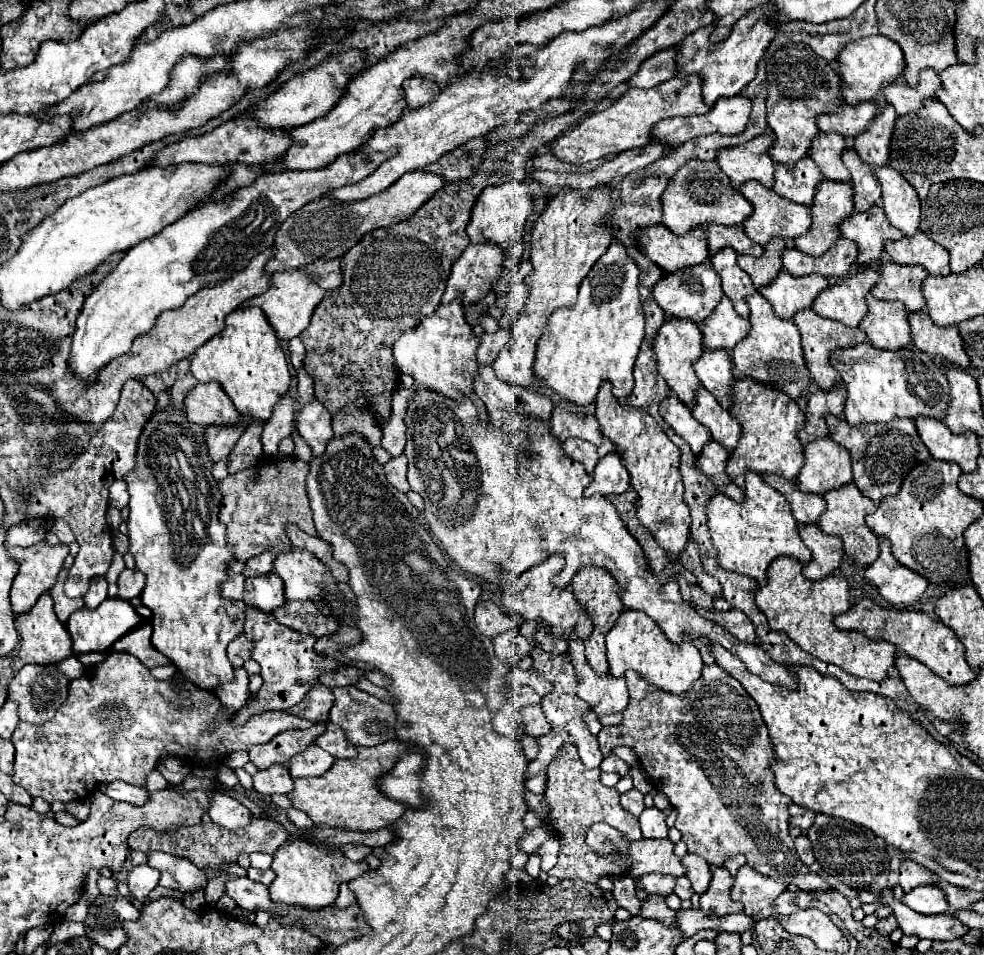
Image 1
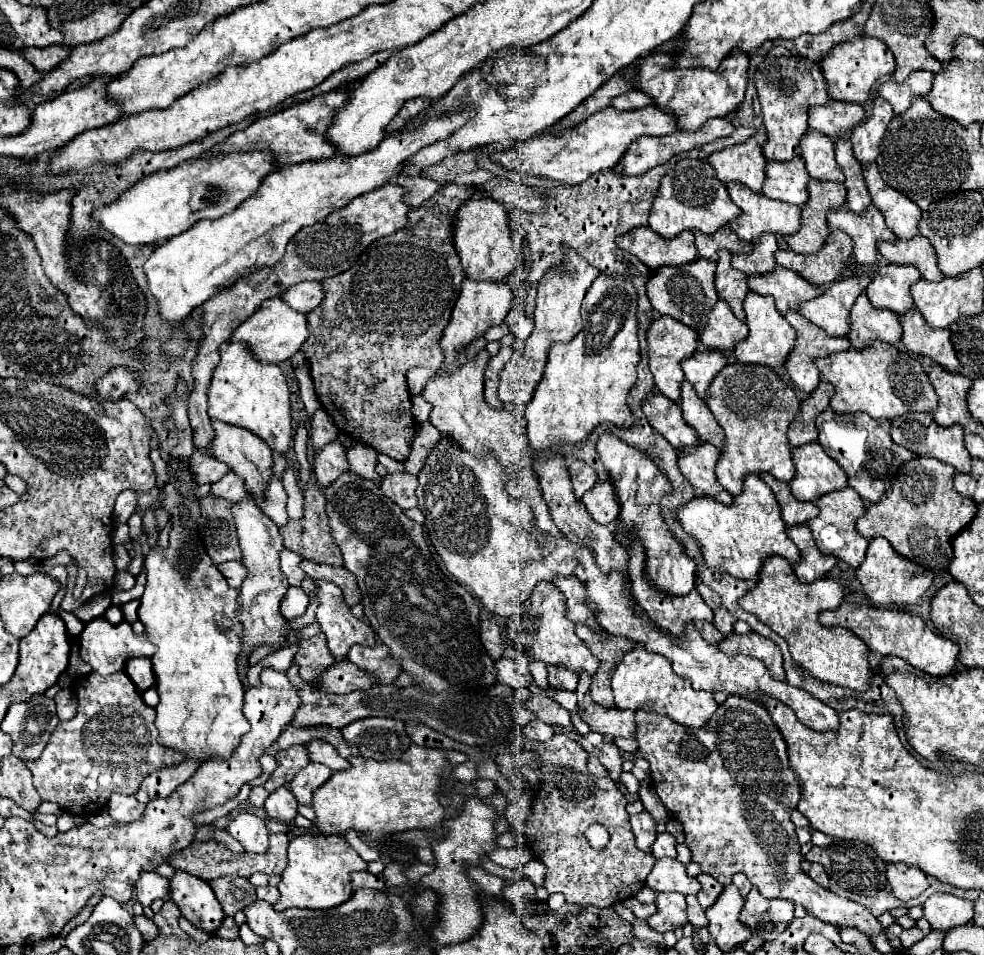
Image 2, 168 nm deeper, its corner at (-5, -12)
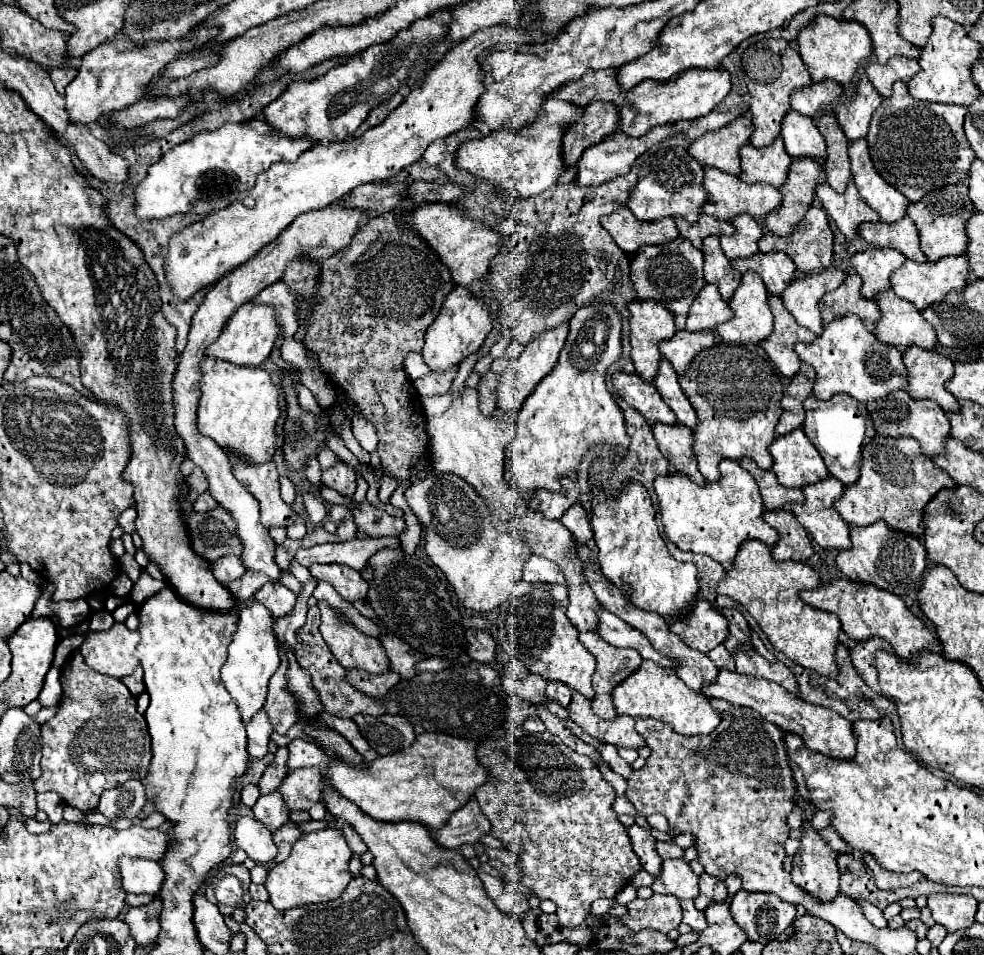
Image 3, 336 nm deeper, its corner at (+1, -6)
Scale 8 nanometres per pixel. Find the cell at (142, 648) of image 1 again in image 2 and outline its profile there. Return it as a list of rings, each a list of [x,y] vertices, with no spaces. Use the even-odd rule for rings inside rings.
[[[134,657],[132,661],[128,661],[126,673],[140,691],[146,691],[156,683],[156,675],[152,673],[152,663],[148,657]]]

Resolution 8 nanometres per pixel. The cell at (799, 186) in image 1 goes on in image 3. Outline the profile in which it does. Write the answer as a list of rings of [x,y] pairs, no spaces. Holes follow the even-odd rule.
[[[778,137],[774,139],[774,143],[760,149],[756,149],[750,143],[742,145],[740,163],[742,163],[742,175],[740,175],[742,181],[770,183],[772,187],[780,187],[786,181],[792,159],[784,151],[782,137]]]

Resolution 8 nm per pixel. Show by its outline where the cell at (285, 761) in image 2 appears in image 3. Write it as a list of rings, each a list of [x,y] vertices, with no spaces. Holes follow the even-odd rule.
[[[278,747],[274,761],[270,763],[270,767],[266,767],[266,771],[264,771],[264,775],[262,775],[260,783],[258,783],[262,795],[264,793],[272,793],[272,791],[276,791],[280,787],[280,783],[284,781],[286,773],[288,773],[286,759],[288,759],[288,749],[286,747]]]

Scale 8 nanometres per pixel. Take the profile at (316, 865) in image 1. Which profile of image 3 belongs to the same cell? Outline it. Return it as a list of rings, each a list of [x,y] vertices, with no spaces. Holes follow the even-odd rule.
[[[328,827],[328,829],[316,831],[316,833],[302,835],[294,843],[290,857],[286,861],[270,867],[268,879],[264,883],[264,887],[270,895],[270,903],[278,911],[286,911],[292,907],[304,907],[310,903],[326,903],[326,901],[340,897],[342,891],[346,889],[348,881],[352,879],[352,875],[348,871],[350,857],[352,857],[352,851],[346,845],[342,831],[338,831],[338,829]]]

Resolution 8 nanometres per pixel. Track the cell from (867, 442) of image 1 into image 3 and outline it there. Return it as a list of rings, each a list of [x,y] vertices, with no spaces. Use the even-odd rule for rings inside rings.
[[[808,395],[804,401],[804,411],[806,411],[806,419],[802,425],[804,433],[822,455],[830,475],[840,479],[844,485],[856,483],[860,477],[862,447],[868,445],[876,435],[866,407],[860,405],[856,399],[850,399],[850,395],[834,395],[826,401]]]

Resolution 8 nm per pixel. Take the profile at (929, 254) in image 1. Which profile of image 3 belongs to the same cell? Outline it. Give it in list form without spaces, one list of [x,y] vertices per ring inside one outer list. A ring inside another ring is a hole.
[[[908,217],[900,223],[862,223],[862,227],[858,227],[858,235],[874,247],[892,247],[902,251],[912,261],[926,263],[926,255],[918,243],[918,231]]]

